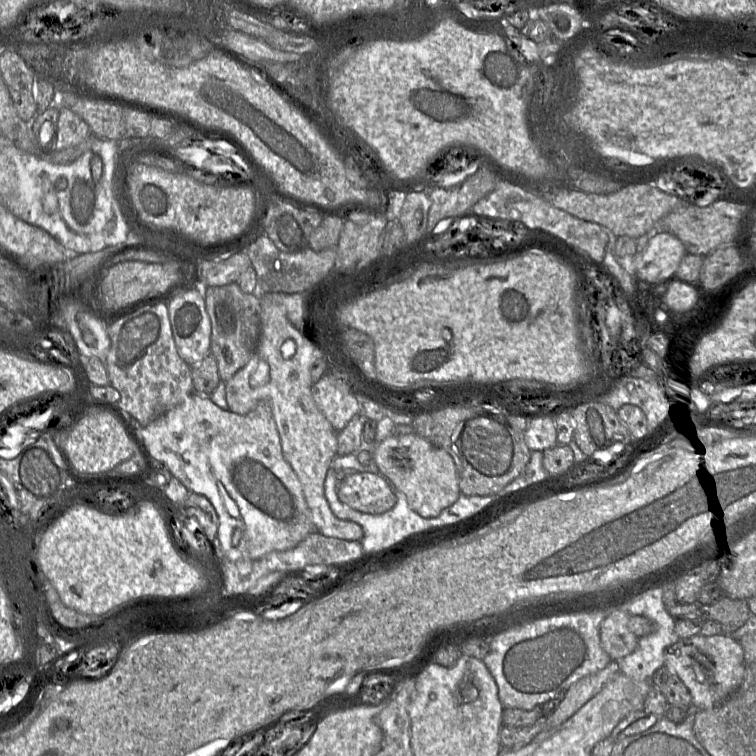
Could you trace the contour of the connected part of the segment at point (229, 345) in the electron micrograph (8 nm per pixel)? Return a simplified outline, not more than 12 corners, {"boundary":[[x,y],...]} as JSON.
{"boundary":[[202,287],[211,353],[228,382],[253,357],[261,300]]}

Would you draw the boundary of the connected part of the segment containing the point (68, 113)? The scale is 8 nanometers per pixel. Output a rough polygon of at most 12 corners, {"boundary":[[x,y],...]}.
{"boundary":[[59,110],[55,151],[83,142],[88,124]]}

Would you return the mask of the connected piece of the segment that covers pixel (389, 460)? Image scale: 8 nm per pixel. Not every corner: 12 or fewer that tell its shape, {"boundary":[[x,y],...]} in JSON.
{"boundary":[[416,433],[371,448],[424,518],[458,500],[453,458]]}

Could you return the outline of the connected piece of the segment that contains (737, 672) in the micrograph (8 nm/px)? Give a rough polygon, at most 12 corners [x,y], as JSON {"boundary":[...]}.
{"boundary":[[730,634],[681,639],[664,663],[712,709],[739,688],[742,646]]}

